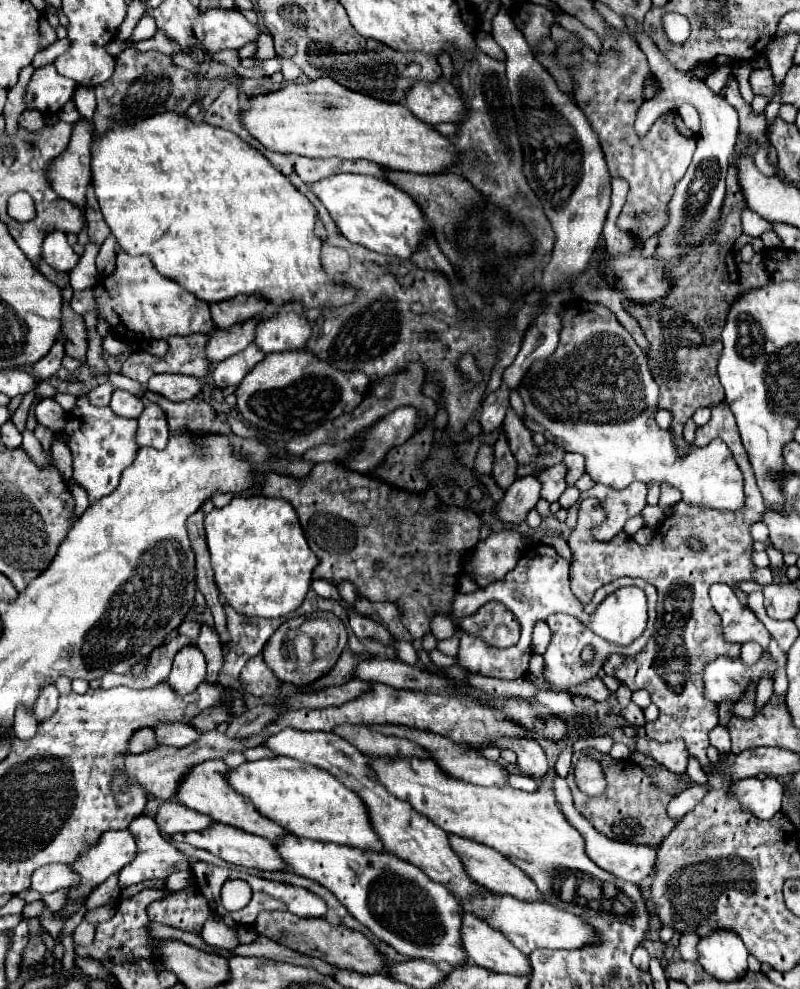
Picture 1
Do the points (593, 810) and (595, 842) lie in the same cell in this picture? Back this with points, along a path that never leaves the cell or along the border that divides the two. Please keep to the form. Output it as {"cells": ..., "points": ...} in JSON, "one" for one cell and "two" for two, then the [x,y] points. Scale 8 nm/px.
{"cells":"two","points":[[566,779],[576,810],[594,826],[595,831],[618,842],[657,847]]}

